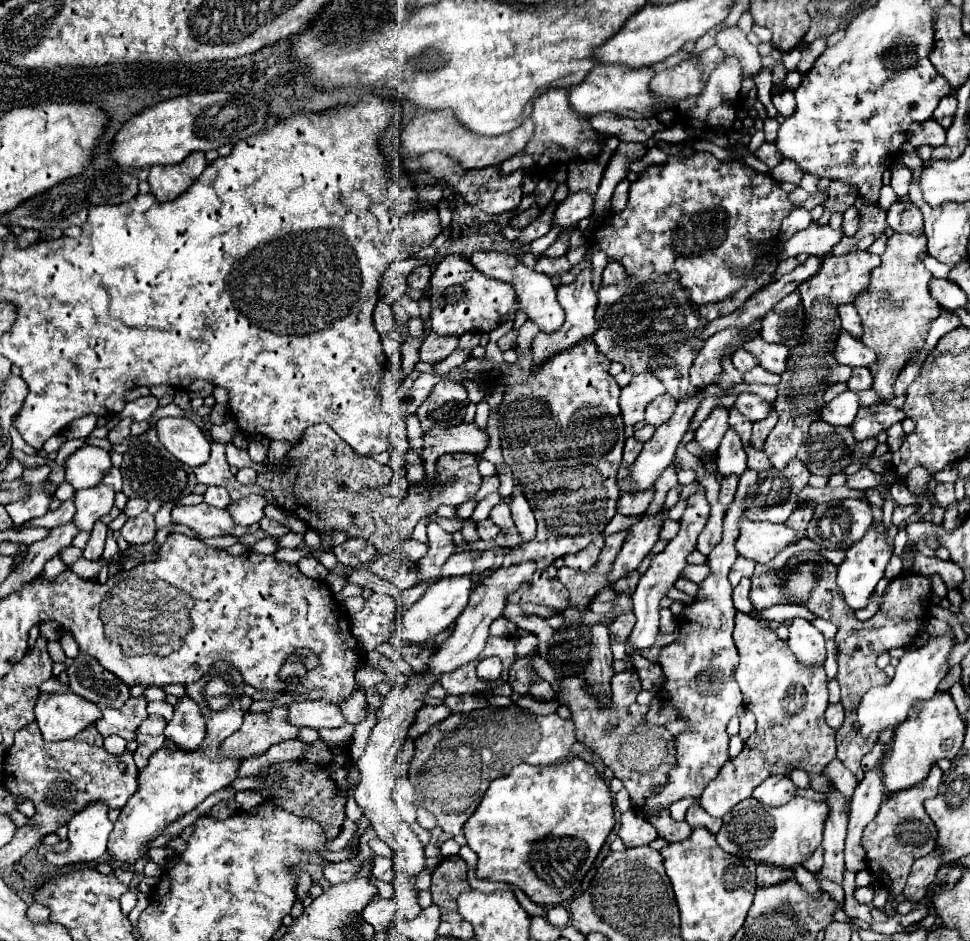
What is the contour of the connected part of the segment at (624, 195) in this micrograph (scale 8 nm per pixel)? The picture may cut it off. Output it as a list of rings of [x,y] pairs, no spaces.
[[[625,178],[616,186],[611,199],[611,208],[615,213],[621,212],[626,207],[630,184],[630,181]]]

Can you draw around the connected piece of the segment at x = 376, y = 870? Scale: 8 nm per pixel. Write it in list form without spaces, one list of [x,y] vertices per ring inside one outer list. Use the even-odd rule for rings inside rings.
[[[372,856],[372,876],[384,882],[392,882],[394,880],[394,862],[392,858],[384,858],[384,856]]]

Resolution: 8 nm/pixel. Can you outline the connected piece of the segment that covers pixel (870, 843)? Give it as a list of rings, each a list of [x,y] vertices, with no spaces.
[[[934,766],[930,770],[930,776],[926,780],[922,780],[920,784],[916,784],[912,788],[906,788],[904,792],[900,790],[900,792],[888,796],[888,798],[884,798],[876,818],[864,828],[862,848],[866,850],[868,868],[870,868],[872,876],[890,894],[888,900],[886,900],[886,908],[894,908],[896,896],[902,894],[914,860],[918,860],[920,856],[930,854],[938,844],[936,842],[938,840],[938,830],[936,830],[934,822],[930,820],[930,816],[926,814],[922,802],[926,798],[932,798],[932,796],[938,794],[940,778],[942,778],[942,770],[938,766]]]

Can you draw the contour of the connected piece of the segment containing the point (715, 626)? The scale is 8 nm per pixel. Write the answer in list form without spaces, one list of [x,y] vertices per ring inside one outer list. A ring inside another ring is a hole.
[[[746,468],[738,482],[738,492],[724,516],[722,540],[708,556],[708,566],[712,576],[700,584],[698,598],[686,606],[678,616],[678,638],[664,646],[660,652],[660,666],[666,674],[664,694],[670,704],[674,704],[682,718],[692,724],[692,734],[676,736],[676,760],[678,764],[670,770],[668,784],[654,796],[648,798],[648,806],[658,812],[686,796],[700,796],[712,778],[718,776],[720,768],[728,760],[728,720],[742,710],[742,692],[734,680],[734,670],[738,664],[738,652],[732,640],[736,608],[732,604],[732,586],[728,582],[728,572],[738,558],[736,536],[740,534],[738,522],[744,518],[744,502],[748,488],[758,480],[758,472]]]

